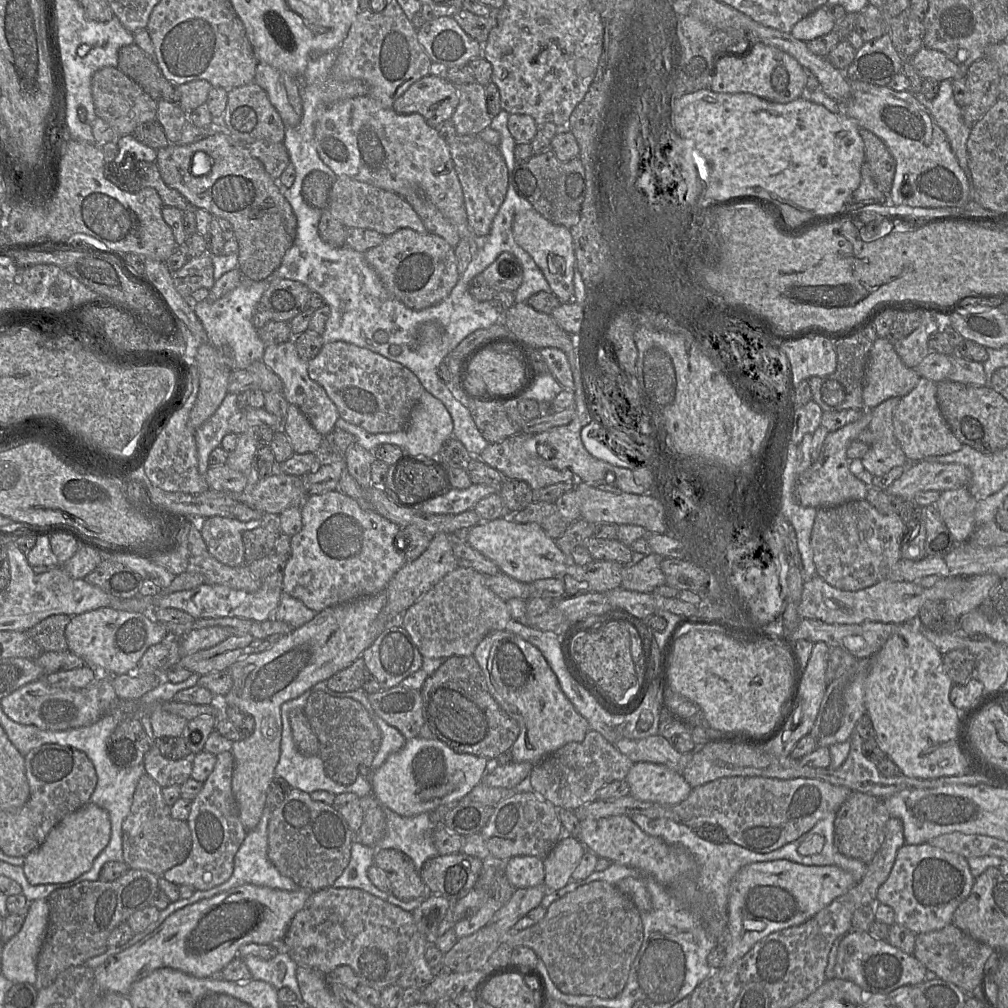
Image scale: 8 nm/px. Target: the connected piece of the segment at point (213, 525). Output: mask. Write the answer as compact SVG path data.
M213 516L199 522L199 530L209 553L219 562L237 567L245 564L243 533L262 525L261 519L243 522Z

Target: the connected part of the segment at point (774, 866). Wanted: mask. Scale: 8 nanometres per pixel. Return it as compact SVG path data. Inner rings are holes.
M778 859L743 866L736 873L730 885L727 927L723 936L725 956L721 967L730 966L769 934L809 920L834 899L846 894L855 884L856 882L849 872L835 865L804 865L787 859Z

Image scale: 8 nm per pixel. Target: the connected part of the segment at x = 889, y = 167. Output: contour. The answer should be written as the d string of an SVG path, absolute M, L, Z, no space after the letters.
M859 127L864 141L865 161L869 164L879 188L888 197L892 187L896 162L885 143L871 131Z

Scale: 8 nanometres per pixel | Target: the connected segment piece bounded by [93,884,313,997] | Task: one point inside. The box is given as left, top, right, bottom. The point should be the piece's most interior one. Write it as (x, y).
(200, 939)

